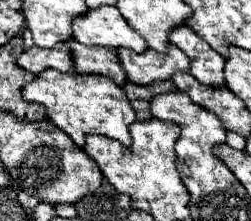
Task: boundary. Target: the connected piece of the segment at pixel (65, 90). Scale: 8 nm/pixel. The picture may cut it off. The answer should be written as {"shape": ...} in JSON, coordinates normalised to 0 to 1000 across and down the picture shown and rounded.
{"shape":[[[215,308],[167,317],[120,380],[88,389],[88,443],[120,471],[183,480],[191,534],[255,588],[303,661],[335,661],[343,606],[406,606],[518,661],[510,570],[542,543],[542,516],[494,425],[494,407],[422,344],[390,335],[311,335],[311,326],[239,326]]]}

